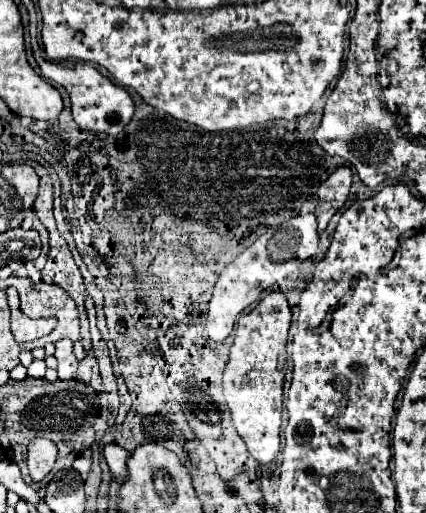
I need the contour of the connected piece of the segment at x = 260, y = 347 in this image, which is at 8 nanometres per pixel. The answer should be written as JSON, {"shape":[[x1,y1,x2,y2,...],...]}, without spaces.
{"shape":[[282,293,266,295,250,313,238,319,238,329,230,349,230,359,224,369,224,399,232,413,236,433,244,439,250,455,266,465,280,451,282,423,282,385,286,373,286,339,292,313]]}

